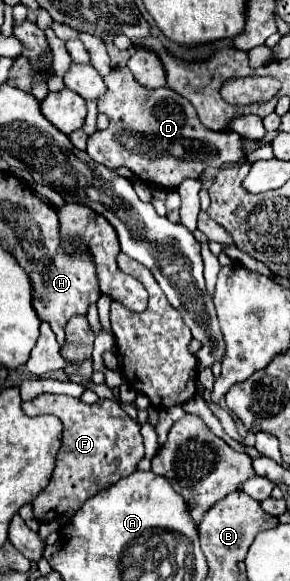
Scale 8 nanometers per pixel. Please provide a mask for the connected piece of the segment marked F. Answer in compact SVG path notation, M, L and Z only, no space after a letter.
M40 394L38 398L22 404L28 416L56 414L64 422L62 450L48 486L34 500L34 514L42 522L54 520L58 514L78 510L86 498L96 494L104 486L112 486L124 476L136 472L136 464L144 458L144 444L140 424L134 422L118 402L98 400L96 404L84 404L80 398Z

